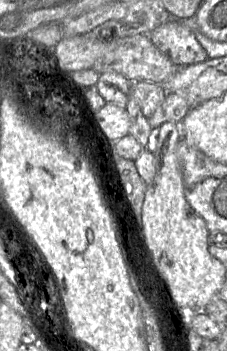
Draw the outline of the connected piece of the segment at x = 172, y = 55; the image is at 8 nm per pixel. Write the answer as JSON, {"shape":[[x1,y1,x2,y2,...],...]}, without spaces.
{"shape":[[170,18,154,29,149,37,156,48,177,66,189,66,208,59,194,33,177,18]]}

